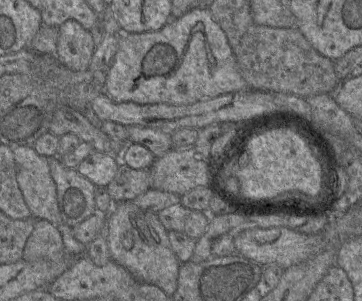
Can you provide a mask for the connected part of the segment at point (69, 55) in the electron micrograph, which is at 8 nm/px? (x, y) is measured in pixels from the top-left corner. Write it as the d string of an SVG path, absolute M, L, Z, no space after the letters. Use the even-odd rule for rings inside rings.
M73 19L58 27L57 58L72 71L85 71L95 50L90 32Z

